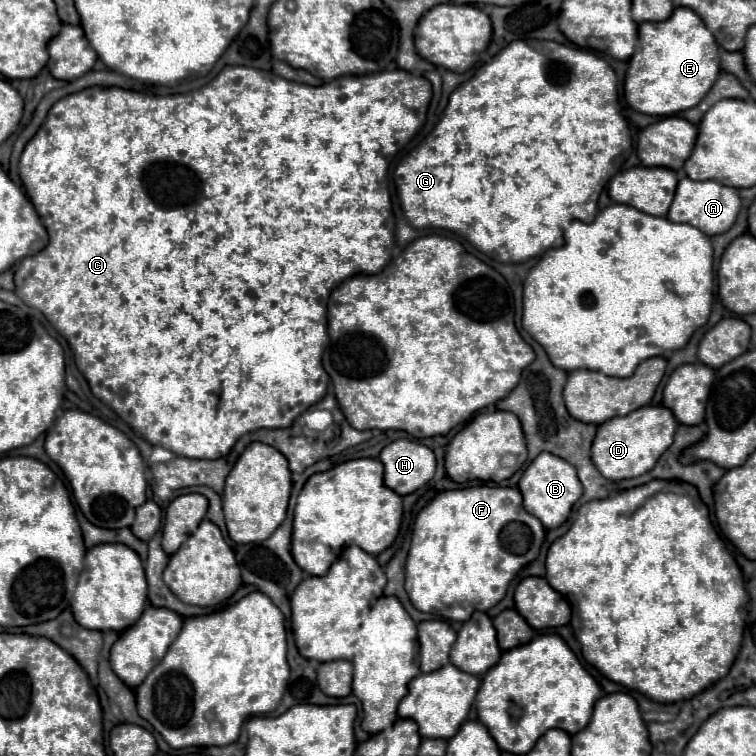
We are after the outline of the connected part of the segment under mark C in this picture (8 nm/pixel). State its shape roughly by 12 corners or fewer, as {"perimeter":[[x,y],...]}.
{"perimeter":[[404,70],[60,98],[16,294],[154,446],[330,378]]}

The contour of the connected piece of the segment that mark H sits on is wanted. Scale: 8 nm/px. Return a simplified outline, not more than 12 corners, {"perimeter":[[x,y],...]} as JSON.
{"perimeter":[[396,440],[380,452],[384,484],[416,492],[436,470],[430,448]]}

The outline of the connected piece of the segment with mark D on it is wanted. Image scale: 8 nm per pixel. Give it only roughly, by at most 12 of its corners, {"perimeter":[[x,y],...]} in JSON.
{"perimeter":[[644,406],[598,426],[592,462],[608,480],[642,476],[678,422]]}

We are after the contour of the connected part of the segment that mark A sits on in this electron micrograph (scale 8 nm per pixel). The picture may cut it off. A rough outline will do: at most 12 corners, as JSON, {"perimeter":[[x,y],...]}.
{"perimeter":[[682,176],[668,218],[724,234],[740,212],[736,188]]}

